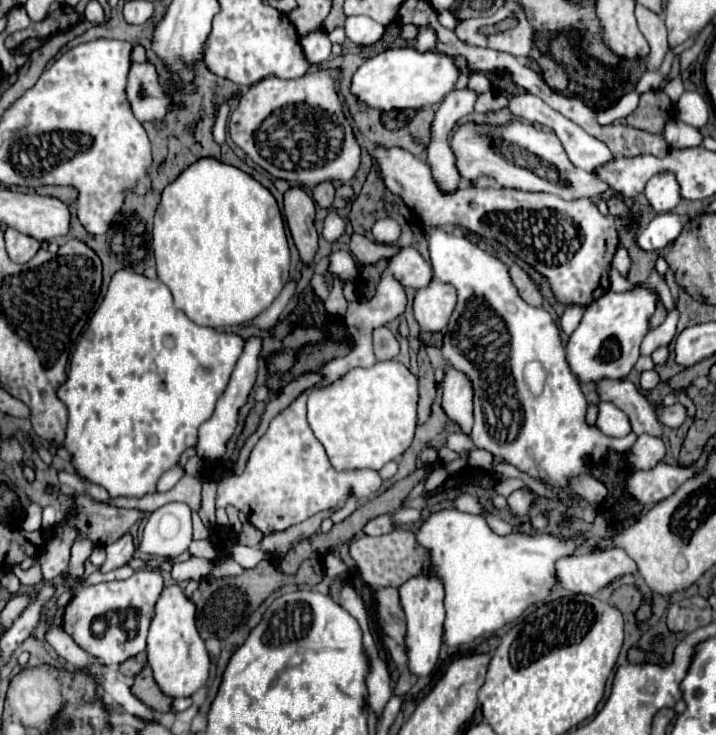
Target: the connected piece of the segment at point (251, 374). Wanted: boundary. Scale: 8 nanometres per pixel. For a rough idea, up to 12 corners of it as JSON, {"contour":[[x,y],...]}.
{"contour":[[262,337],[244,345],[210,421],[198,455],[222,459],[258,377]]}

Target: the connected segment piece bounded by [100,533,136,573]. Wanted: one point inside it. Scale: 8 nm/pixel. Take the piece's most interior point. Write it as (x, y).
(120, 552)

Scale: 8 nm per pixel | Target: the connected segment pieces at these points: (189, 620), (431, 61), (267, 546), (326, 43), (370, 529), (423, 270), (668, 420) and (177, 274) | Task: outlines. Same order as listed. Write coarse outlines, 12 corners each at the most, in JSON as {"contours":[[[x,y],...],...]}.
{"contours":[[[178,583],[156,601],[146,653],[156,683],[188,697],[208,681],[196,609]],[[412,47],[370,57],[350,93],[368,109],[442,101],[458,69]],[[334,509],[262,539],[266,553],[286,553],[298,541],[314,535]],[[326,31],[300,37],[304,57],[320,65],[330,57]],[[390,515],[368,521],[364,535],[384,535],[394,529]],[[416,249],[394,255],[388,271],[412,289],[432,281],[432,265]],[[682,403],[658,407],[658,419],[666,427],[680,427],[686,421]],[[202,157],[164,187],[158,279],[196,325],[288,283],[274,195]]]}

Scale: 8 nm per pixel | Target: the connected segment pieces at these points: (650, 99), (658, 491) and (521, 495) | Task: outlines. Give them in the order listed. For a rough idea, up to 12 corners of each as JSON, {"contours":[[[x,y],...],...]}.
{"contours":[[[666,91],[642,93],[626,123],[662,135],[676,105]],[[660,461],[632,471],[626,489],[642,505],[670,497],[700,469]],[[520,489],[508,497],[512,513],[524,515],[532,507],[534,493]]]}

